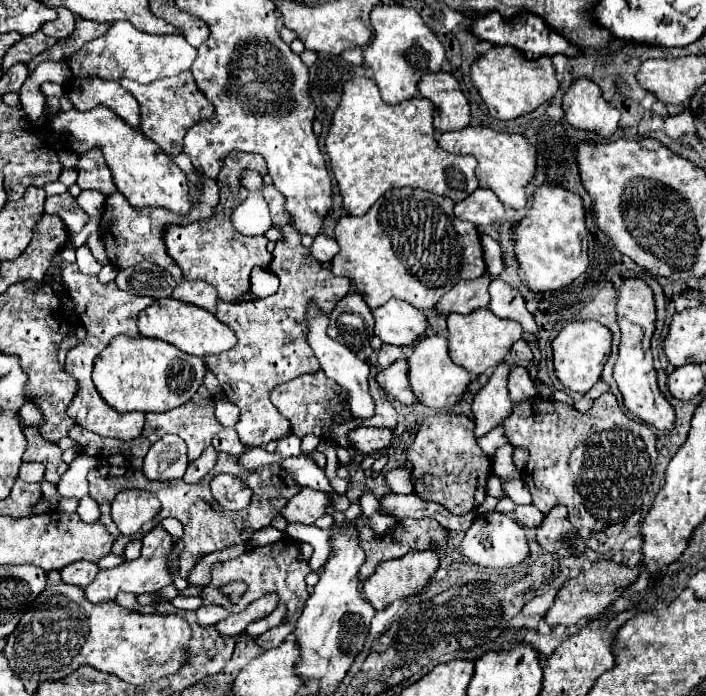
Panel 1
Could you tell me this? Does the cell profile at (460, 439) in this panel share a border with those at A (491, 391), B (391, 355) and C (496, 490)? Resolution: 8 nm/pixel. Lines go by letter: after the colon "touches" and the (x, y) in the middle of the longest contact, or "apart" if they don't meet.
A: touches (472, 430)
B: apart
C: touches (486, 483)

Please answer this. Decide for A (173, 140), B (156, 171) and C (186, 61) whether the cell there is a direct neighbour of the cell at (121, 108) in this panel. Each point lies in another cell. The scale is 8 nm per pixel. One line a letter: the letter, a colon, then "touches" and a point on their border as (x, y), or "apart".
A: touches (135, 98)
B: touches (111, 110)
C: touches (107, 79)

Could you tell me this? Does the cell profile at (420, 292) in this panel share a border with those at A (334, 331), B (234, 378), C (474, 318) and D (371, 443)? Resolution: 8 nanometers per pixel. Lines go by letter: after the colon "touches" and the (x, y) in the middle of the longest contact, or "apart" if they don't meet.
A: touches (362, 297)
B: touches (343, 276)
C: apart
D: apart

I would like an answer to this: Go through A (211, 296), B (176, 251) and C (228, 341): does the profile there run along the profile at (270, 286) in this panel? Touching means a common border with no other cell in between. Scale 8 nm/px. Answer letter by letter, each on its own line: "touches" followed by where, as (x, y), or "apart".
A: apart
B: touches (250, 280)
C: apart

